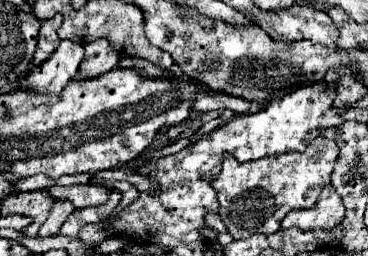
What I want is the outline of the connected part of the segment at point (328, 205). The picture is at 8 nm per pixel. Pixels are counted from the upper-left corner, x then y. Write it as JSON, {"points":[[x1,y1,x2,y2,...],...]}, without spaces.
{"points":[[327,187,319,195,319,201,313,209,293,209,291,213,287,213,285,219,281,221,281,229,283,231,291,227,297,227,301,231,331,229,339,225,343,217,345,217,345,207,341,197,331,187]]}

